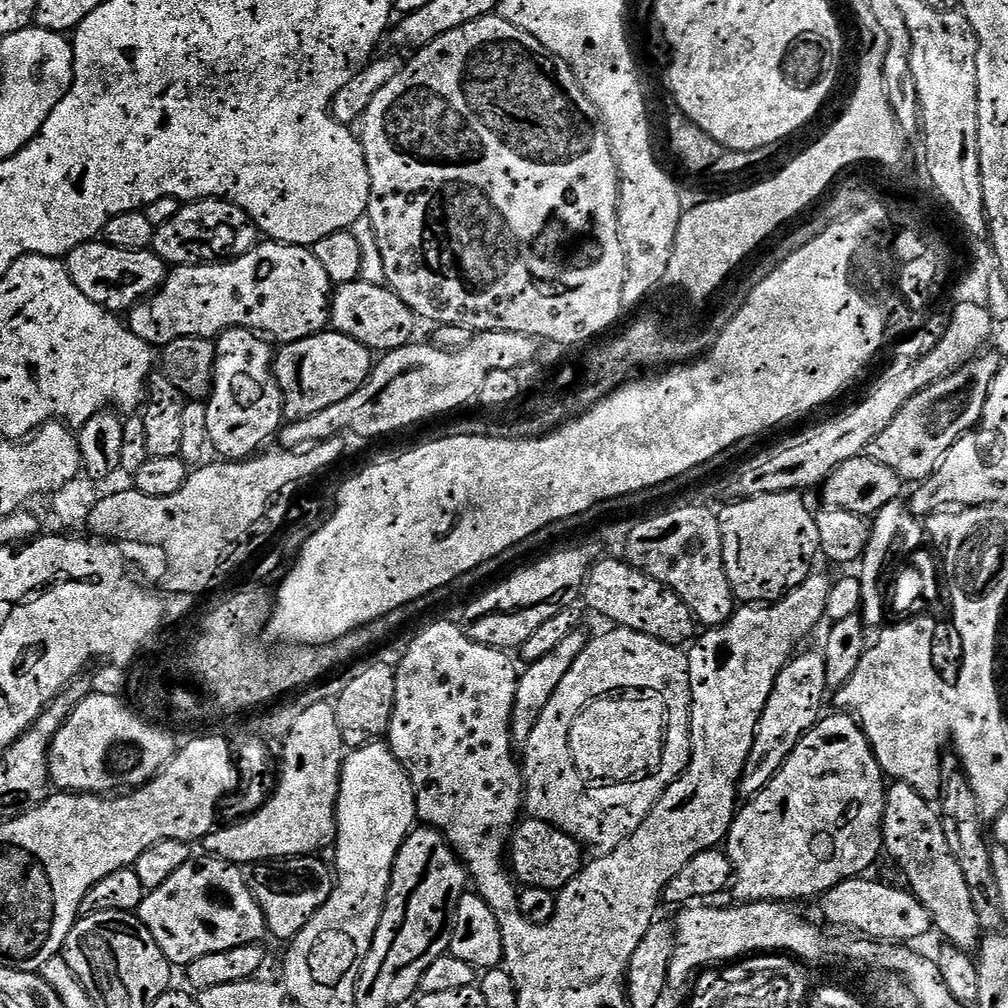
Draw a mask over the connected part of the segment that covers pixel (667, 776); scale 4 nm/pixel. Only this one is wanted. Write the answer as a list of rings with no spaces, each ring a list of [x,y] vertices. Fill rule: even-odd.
[[[613,627],[612,632],[604,632],[601,636],[592,636],[588,645],[578,654],[578,658],[566,670],[566,678],[558,682],[558,690],[550,694],[550,702],[542,714],[538,714],[538,722],[530,733],[530,738],[522,745],[522,775],[524,777],[524,803],[526,812],[533,820],[541,820],[561,828],[579,840],[581,845],[589,849],[597,848],[596,852],[603,854],[614,851],[650,814],[650,810],[660,801],[660,794],[669,788],[676,779],[688,768],[690,754],[692,753],[692,687],[690,686],[690,670],[688,669],[687,655],[677,645],[667,644],[658,638],[645,637],[643,632],[635,632],[629,628]],[[644,644],[652,652],[653,660],[644,660]],[[621,690],[639,690],[644,694],[659,696],[664,704],[666,713],[666,727],[664,730],[664,749],[660,755],[660,764],[656,771],[647,777],[645,788],[632,788],[636,786],[589,786],[585,777],[574,766],[570,746],[568,745],[568,731],[572,720],[591,700],[598,696],[619,693]]]

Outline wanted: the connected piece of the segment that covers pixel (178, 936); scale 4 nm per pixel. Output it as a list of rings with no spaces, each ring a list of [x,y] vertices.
[[[207,854],[193,855],[182,870],[174,870],[162,886],[151,889],[140,903],[138,915],[150,934],[154,934],[154,942],[158,942],[162,954],[166,954],[173,966],[187,966],[203,955],[254,944],[263,941],[266,936],[264,915],[254,894],[250,894],[250,886],[246,886],[243,867]]]

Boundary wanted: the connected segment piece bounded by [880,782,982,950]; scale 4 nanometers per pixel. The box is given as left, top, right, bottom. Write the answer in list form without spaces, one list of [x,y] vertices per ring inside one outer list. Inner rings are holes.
[[[889,783],[884,793],[880,834],[883,851],[900,867],[905,880],[903,883],[918,898],[918,902],[926,906],[935,931],[940,931],[945,936],[943,939],[955,948],[975,949],[981,942],[982,929],[970,898],[970,886],[966,886],[966,877],[958,866],[958,858],[950,854],[939,811],[909,784]]]

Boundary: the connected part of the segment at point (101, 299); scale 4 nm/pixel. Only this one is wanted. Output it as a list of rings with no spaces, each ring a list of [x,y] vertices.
[[[99,239],[91,240],[69,252],[66,263],[74,286],[78,286],[78,290],[82,290],[90,302],[117,314],[127,313],[135,304],[160,291],[166,275],[165,262],[155,252],[147,248],[118,250],[118,246],[110,246]]]

